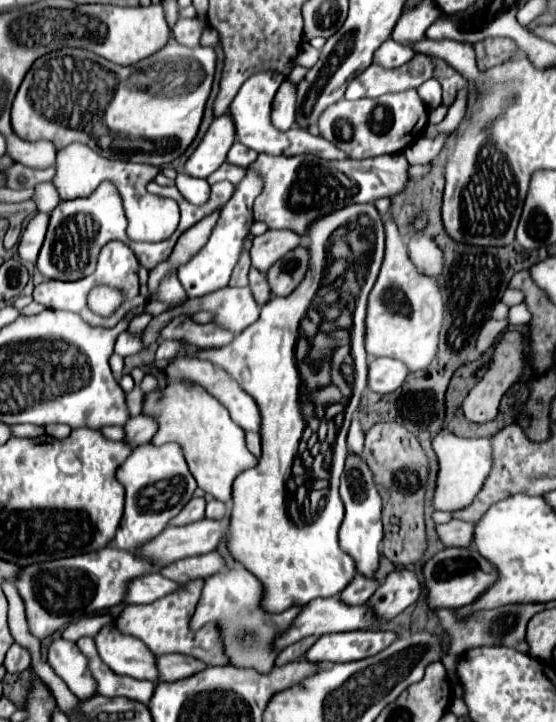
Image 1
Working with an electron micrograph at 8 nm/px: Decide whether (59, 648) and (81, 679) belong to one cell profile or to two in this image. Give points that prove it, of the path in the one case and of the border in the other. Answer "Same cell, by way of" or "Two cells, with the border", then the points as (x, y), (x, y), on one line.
Same cell, by way of (79, 681)

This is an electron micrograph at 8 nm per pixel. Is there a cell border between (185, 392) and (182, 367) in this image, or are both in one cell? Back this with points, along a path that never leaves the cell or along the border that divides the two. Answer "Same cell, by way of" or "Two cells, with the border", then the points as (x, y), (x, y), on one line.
Two cells, with the border (169, 381), (199, 383), (211, 396), (214, 396), (227, 408), (231, 418), (245, 431)

